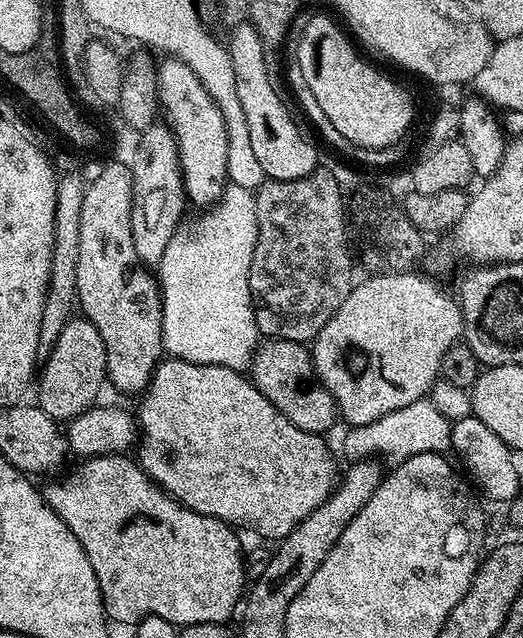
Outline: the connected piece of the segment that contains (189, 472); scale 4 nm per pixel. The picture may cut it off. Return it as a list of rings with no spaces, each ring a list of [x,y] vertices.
[[[161,359],[152,372],[152,381],[144,389],[140,400],[140,416],[138,412],[138,463],[151,480],[159,488],[163,488],[168,495],[173,496],[179,504],[185,504],[190,510],[194,510],[203,516],[218,518],[223,524],[231,524],[237,529],[256,531],[265,541],[279,542],[285,536],[290,535],[298,522],[305,520],[326,498],[332,495],[338,483],[338,471],[336,472],[336,460],[328,449],[323,435],[306,430],[298,430],[294,422],[290,422],[282,415],[269,400],[257,390],[256,385],[243,371],[226,366],[214,366],[213,364],[194,364],[185,360]]]

